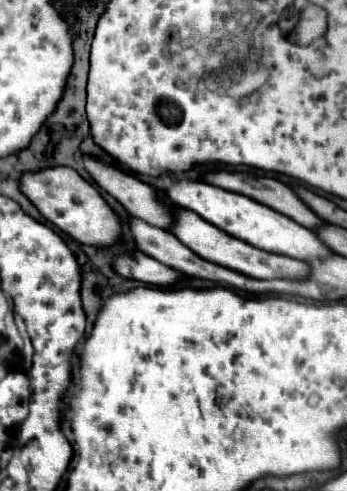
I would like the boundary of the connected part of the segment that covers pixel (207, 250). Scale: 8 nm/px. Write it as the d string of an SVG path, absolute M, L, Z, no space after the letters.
M178 208L178 212L176 212L174 234L176 234L176 238L182 240L182 244L186 244L190 250L194 250L198 256L206 258L208 262L238 270L240 274L250 274L250 278L296 278L296 276L302 278L302 274L306 274L304 262L282 256L282 254L272 254L272 252L264 252L260 248L254 248L254 246L222 232L220 228L204 222L198 214L194 214L186 208Z

